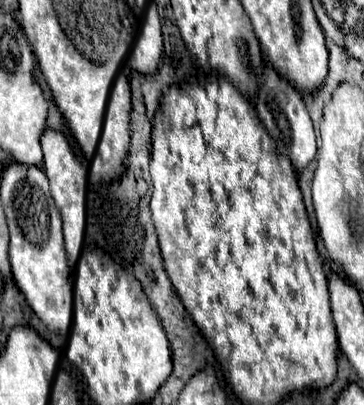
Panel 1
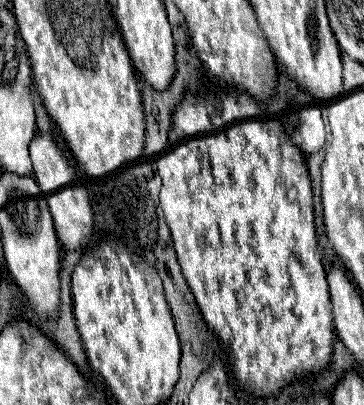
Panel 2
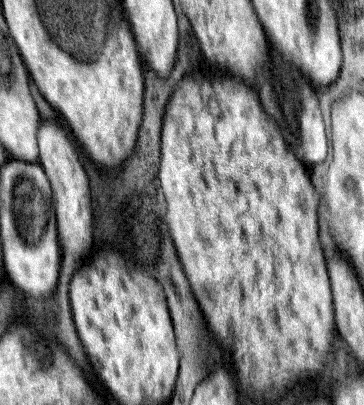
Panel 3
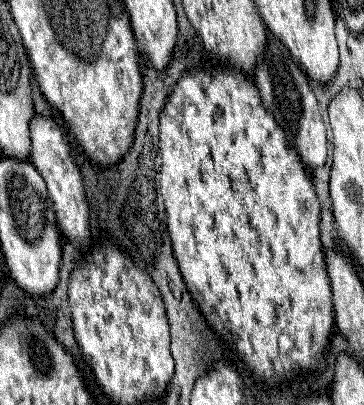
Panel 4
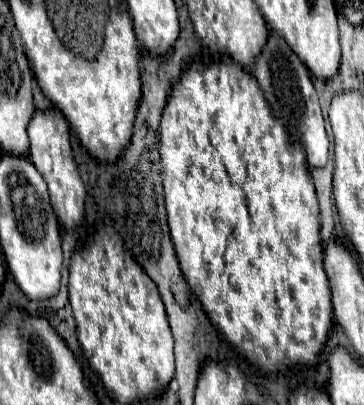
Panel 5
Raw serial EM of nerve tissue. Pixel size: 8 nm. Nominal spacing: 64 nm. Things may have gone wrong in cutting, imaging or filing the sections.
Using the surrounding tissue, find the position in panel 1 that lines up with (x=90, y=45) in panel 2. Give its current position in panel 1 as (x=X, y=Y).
(x=106, y=43)

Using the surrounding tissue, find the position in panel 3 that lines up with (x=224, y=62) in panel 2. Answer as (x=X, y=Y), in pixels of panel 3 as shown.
(x=218, y=50)

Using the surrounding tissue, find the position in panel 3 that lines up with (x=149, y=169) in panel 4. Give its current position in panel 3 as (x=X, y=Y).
(x=151, y=168)

